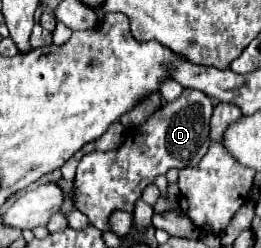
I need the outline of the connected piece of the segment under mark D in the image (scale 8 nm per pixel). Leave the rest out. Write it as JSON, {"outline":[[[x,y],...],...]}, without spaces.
{"outline":[[[184,89],[182,95],[160,107],[138,125],[132,133],[128,131],[124,143],[112,151],[86,153],[76,169],[70,199],[78,211],[100,231],[110,231],[108,219],[114,211],[132,211],[134,203],[142,197],[142,191],[156,181],[158,175],[166,175],[170,169],[184,169],[200,163],[210,147],[208,127],[214,101],[202,91]]]}

